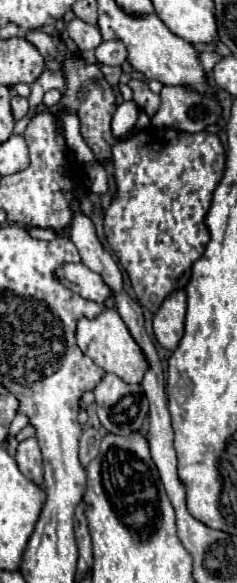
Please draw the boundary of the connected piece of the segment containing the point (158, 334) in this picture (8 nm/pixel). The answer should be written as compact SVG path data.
M173 291L165 301L163 307L153 317L153 333L161 347L175 351L181 337L183 337L183 323L185 323L185 291Z

